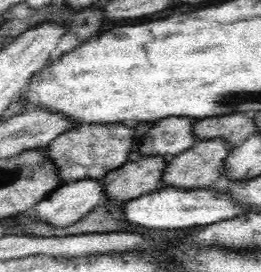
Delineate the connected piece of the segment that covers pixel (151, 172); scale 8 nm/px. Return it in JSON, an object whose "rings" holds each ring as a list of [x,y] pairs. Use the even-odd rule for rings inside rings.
{"rings":[[[141,157],[109,172],[103,180],[107,202],[121,204],[143,194],[165,189],[163,172],[169,157]]]}

